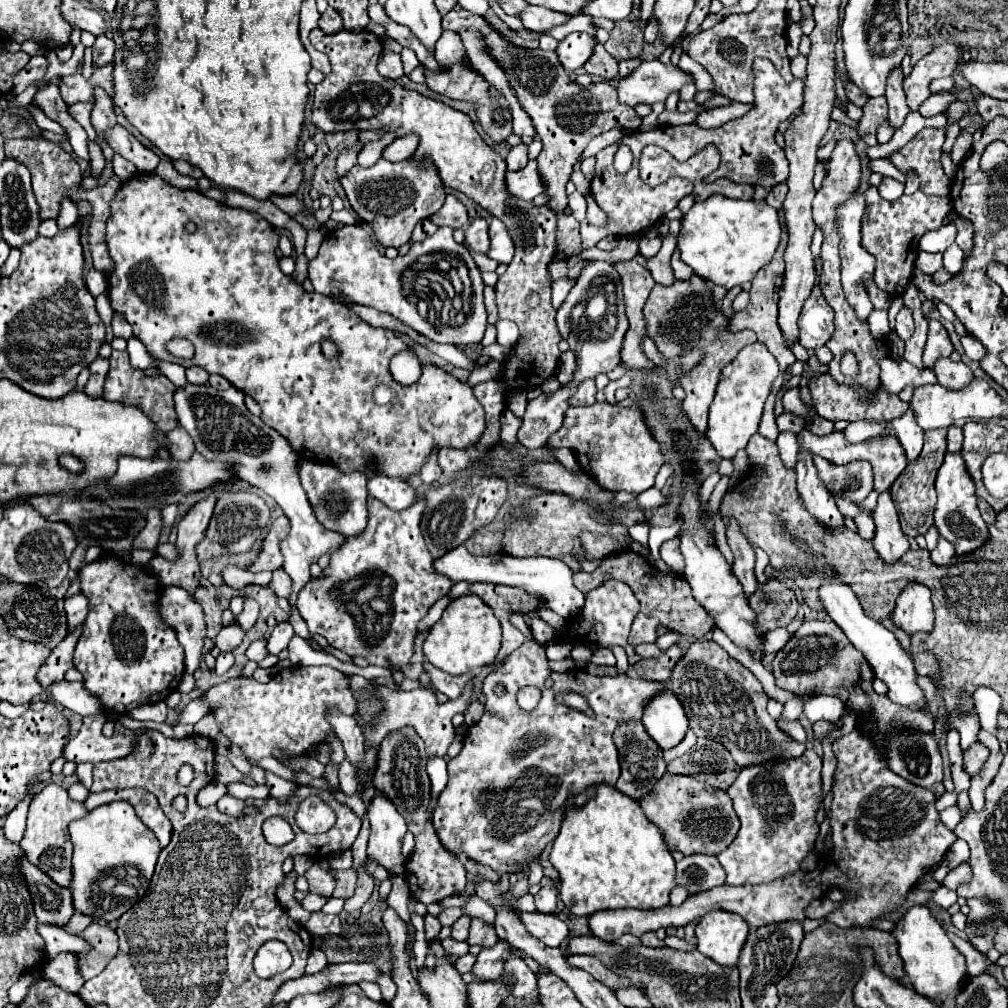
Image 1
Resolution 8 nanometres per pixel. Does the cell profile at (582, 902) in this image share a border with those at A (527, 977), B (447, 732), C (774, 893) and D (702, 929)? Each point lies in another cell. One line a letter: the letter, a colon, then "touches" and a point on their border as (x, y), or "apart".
A: apart
B: apart
C: touches (629, 909)
D: apart

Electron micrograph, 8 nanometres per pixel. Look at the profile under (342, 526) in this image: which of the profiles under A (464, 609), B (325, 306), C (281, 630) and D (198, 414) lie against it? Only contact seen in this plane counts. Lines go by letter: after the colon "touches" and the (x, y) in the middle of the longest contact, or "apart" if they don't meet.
A: apart
B: touches (333, 465)
C: apart
D: touches (312, 505)

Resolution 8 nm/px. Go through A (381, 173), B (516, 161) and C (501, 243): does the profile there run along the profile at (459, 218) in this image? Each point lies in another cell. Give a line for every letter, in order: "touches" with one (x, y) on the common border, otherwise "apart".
A: touches (440, 207)
B: apart
C: apart

